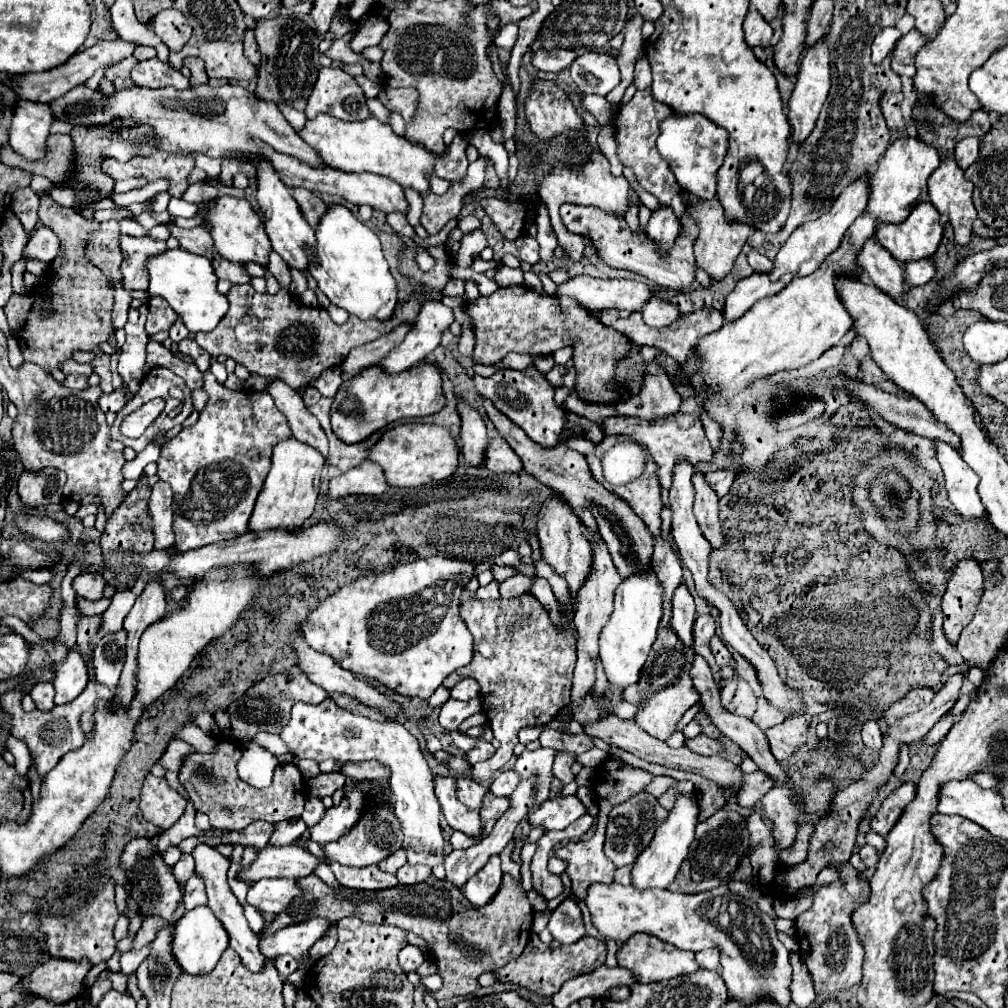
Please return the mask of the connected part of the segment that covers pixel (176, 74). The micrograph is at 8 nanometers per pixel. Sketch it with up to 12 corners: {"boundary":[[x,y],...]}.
{"boundary":[[158,58],[132,68],[134,84],[146,88],[190,86],[180,70]]}

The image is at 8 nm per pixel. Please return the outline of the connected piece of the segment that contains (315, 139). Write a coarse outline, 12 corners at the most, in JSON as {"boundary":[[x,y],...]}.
{"boundary":[[320,114],[300,136],[330,168],[430,192],[446,156],[376,118]]}

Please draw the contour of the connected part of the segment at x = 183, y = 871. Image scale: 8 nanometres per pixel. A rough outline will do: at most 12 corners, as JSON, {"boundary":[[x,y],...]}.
{"boundary":[[182,854],[173,867],[178,881],[185,884],[192,876],[192,855]]}

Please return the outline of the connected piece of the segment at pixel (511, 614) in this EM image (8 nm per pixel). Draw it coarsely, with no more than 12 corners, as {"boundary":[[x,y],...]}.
{"boundary":[[530,592],[464,600],[474,656],[442,684],[480,684],[498,752],[570,702],[576,638]]}

